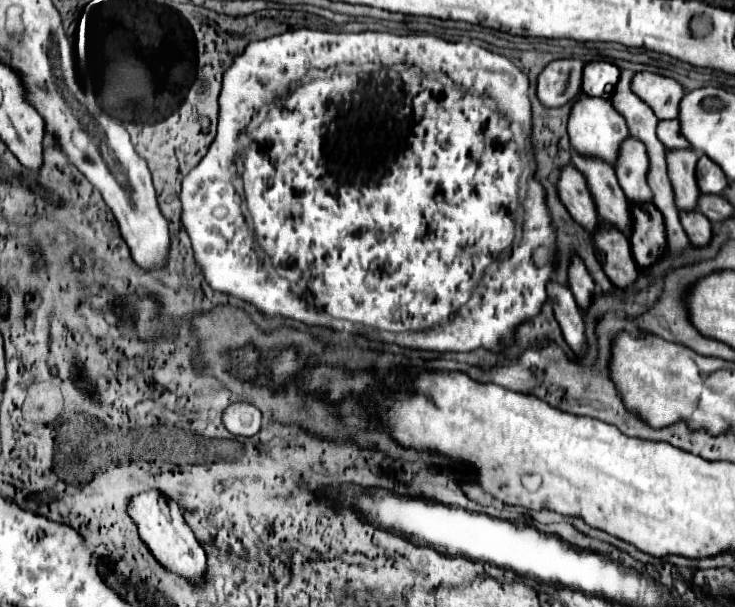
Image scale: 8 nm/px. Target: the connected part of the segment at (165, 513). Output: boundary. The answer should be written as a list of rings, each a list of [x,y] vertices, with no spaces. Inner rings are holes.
[[[147,489],[147,491],[139,493],[139,495],[129,497],[127,513],[133,519],[133,523],[137,525],[141,541],[149,547],[153,557],[167,571],[187,579],[193,585],[195,583],[205,583],[205,575],[207,575],[207,555],[205,555],[205,549],[201,547],[201,543],[197,543],[195,533],[185,523],[181,507],[177,505],[177,501],[169,501],[169,499],[165,499],[165,495],[153,491],[153,489]]]

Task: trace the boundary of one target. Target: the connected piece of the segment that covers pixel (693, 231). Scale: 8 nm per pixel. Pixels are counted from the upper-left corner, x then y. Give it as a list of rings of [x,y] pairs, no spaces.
[[[681,211],[683,229],[689,233],[689,239],[697,247],[707,247],[711,243],[711,223],[703,213],[683,213]]]

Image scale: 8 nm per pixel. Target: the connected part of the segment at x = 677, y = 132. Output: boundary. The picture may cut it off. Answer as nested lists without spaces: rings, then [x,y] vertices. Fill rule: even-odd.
[[[677,119],[661,121],[657,127],[657,137],[667,149],[691,149],[689,141],[685,141],[685,137],[681,133],[681,125]]]

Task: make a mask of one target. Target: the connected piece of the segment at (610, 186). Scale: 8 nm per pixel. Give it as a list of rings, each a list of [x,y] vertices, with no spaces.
[[[573,153],[573,165],[585,175],[601,221],[629,235],[629,201],[621,185],[617,185],[615,169],[605,165],[601,159],[583,157],[579,153]]]

